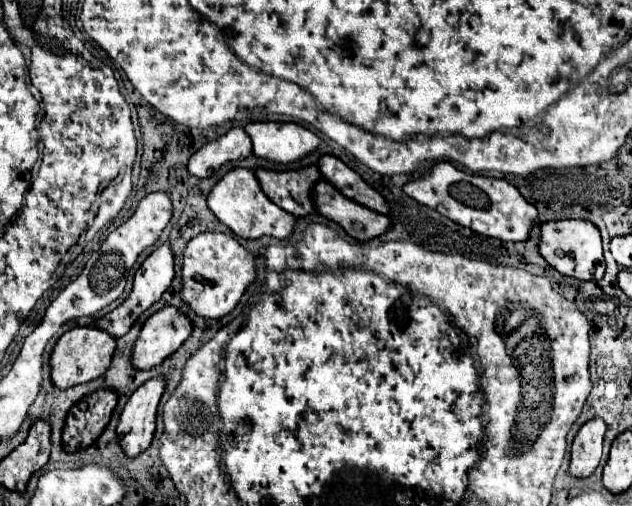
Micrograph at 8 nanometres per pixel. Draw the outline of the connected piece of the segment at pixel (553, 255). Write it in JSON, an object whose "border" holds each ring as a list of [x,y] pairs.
{"border":[[[561,219],[561,221],[541,223],[539,253],[561,275],[569,275],[581,281],[591,281],[591,279],[599,281],[605,273],[599,229],[591,221],[585,221],[585,219]]]}

